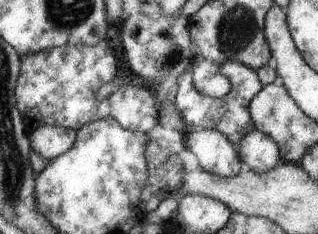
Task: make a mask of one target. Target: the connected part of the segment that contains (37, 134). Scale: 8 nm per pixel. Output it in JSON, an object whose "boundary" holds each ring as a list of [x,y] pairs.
{"boundary":[[[43,125],[30,135],[31,150],[46,158],[48,161],[56,159],[66,153],[78,137],[78,131],[60,126]]]}

